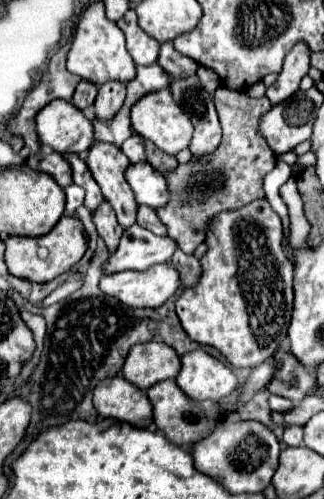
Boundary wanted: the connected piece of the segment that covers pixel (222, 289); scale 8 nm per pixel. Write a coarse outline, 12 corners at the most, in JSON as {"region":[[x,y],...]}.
{"region":[[268,200],[220,212],[186,334],[238,368],[286,340],[294,304]]}

